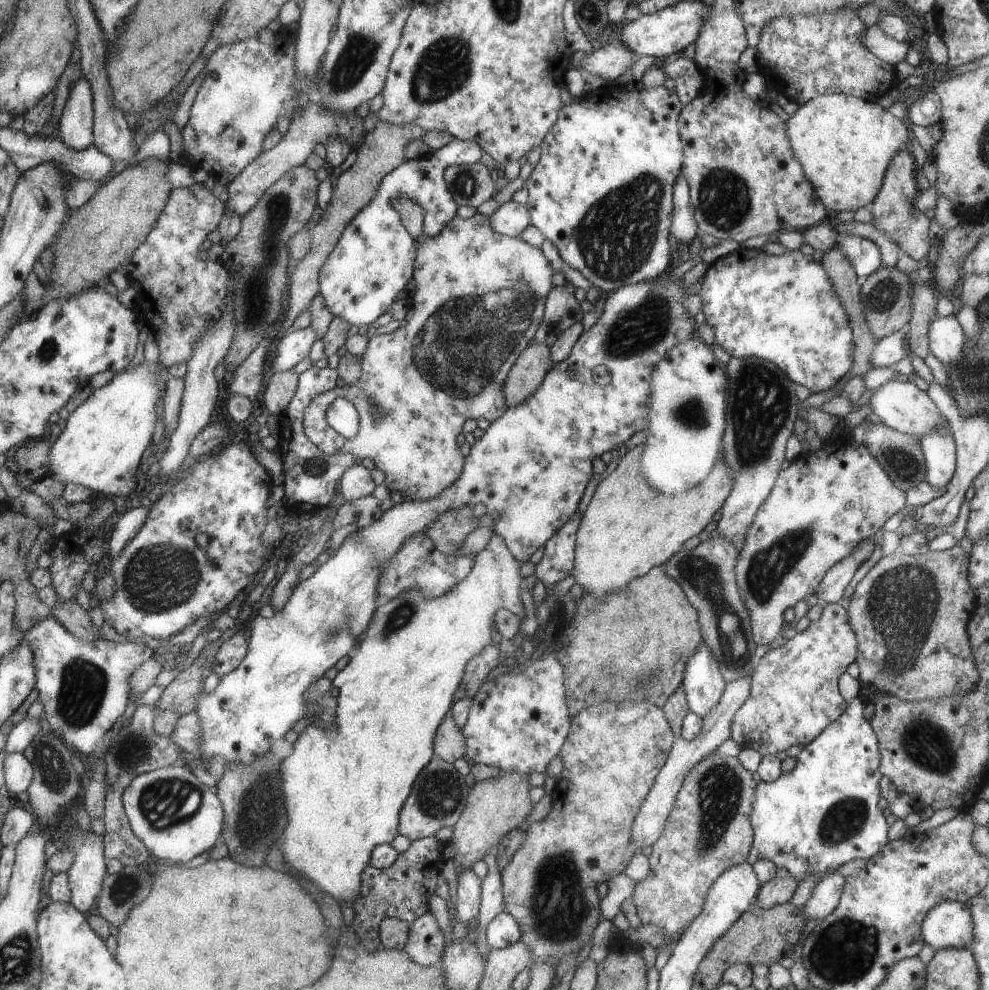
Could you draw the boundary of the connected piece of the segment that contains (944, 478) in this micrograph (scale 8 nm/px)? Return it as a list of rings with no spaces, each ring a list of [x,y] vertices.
[[[933,430],[919,439],[926,460],[926,482],[931,488],[944,490],[957,468],[957,451],[950,432]]]

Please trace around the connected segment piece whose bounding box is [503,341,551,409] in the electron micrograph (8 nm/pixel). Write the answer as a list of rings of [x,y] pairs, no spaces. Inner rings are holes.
[[[533,341],[523,349],[503,385],[507,409],[521,404],[531,396],[531,392],[537,390],[537,386],[542,384],[543,377],[549,372],[550,364],[550,347],[543,342]]]

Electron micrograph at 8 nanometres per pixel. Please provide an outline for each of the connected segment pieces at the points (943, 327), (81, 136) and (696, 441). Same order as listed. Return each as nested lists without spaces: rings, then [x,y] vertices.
[[[954,312],[947,316],[931,313],[929,326],[927,326],[927,338],[931,354],[944,367],[959,360],[967,340]]]
[[[82,75],[70,91],[57,124],[63,144],[71,150],[85,150],[94,144],[95,115],[93,86]]]
[[[693,335],[685,342],[675,344],[655,366],[651,374],[650,393],[645,402],[645,438],[643,438],[643,454],[639,458],[639,470],[647,484],[659,490],[665,496],[683,494],[697,482],[703,481],[711,472],[715,460],[721,456],[722,434],[726,426],[725,372],[713,358],[709,345],[705,346],[699,337]]]

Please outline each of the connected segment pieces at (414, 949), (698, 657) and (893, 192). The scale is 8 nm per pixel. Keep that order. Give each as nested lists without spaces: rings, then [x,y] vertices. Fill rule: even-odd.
[[[425,912],[410,922],[403,949],[419,966],[434,966],[439,963],[445,949],[445,935],[431,912]]]
[[[701,642],[683,670],[685,700],[689,711],[699,718],[705,718],[718,705],[726,688],[717,666],[713,652]]]
[[[899,150],[891,158],[891,162],[887,165],[886,174],[882,180],[882,186],[878,190],[877,196],[871,201],[871,216],[873,216],[871,225],[878,225],[879,232],[887,234],[909,258],[921,260],[929,252],[929,244],[931,242],[929,242],[927,228],[929,228],[929,224],[934,224],[934,222],[929,222],[929,218],[923,212],[913,212],[917,208],[913,208],[911,202],[905,196],[905,194],[915,194],[915,190],[917,190],[911,166],[913,166],[911,156],[905,150]]]

